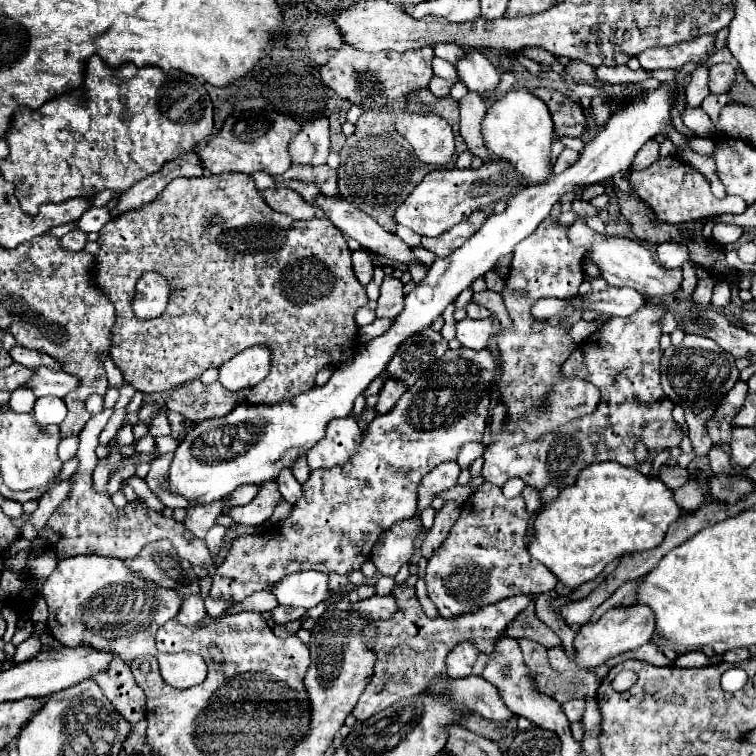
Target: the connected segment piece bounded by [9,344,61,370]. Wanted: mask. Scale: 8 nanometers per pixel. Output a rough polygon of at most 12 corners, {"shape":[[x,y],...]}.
{"shape":[[15,344],[9,354],[13,362],[35,370],[47,366],[61,370],[59,362],[43,352]]}

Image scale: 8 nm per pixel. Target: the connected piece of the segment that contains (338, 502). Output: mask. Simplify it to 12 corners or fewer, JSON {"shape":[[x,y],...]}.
{"shape":[[445,352],[291,514],[231,542],[211,596],[347,576],[481,442],[497,364]]}

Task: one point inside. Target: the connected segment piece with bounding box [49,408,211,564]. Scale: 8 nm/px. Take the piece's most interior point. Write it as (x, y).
(90, 524)

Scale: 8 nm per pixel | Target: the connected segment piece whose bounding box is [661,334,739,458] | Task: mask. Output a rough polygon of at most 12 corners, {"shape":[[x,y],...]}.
{"shape":[[685,334],[661,358],[661,386],[685,410],[693,452],[705,418],[739,380],[731,354]]}

